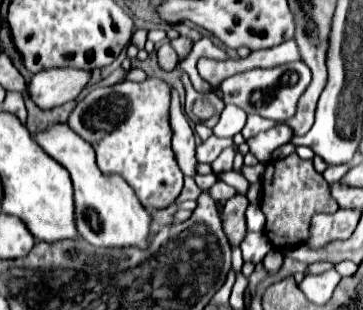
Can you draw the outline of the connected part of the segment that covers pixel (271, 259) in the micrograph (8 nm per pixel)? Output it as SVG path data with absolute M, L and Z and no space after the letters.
M272 249L272 251L264 257L264 265L266 265L268 273L276 273L276 271L280 269L280 265L282 265L282 253L278 253L278 251Z

